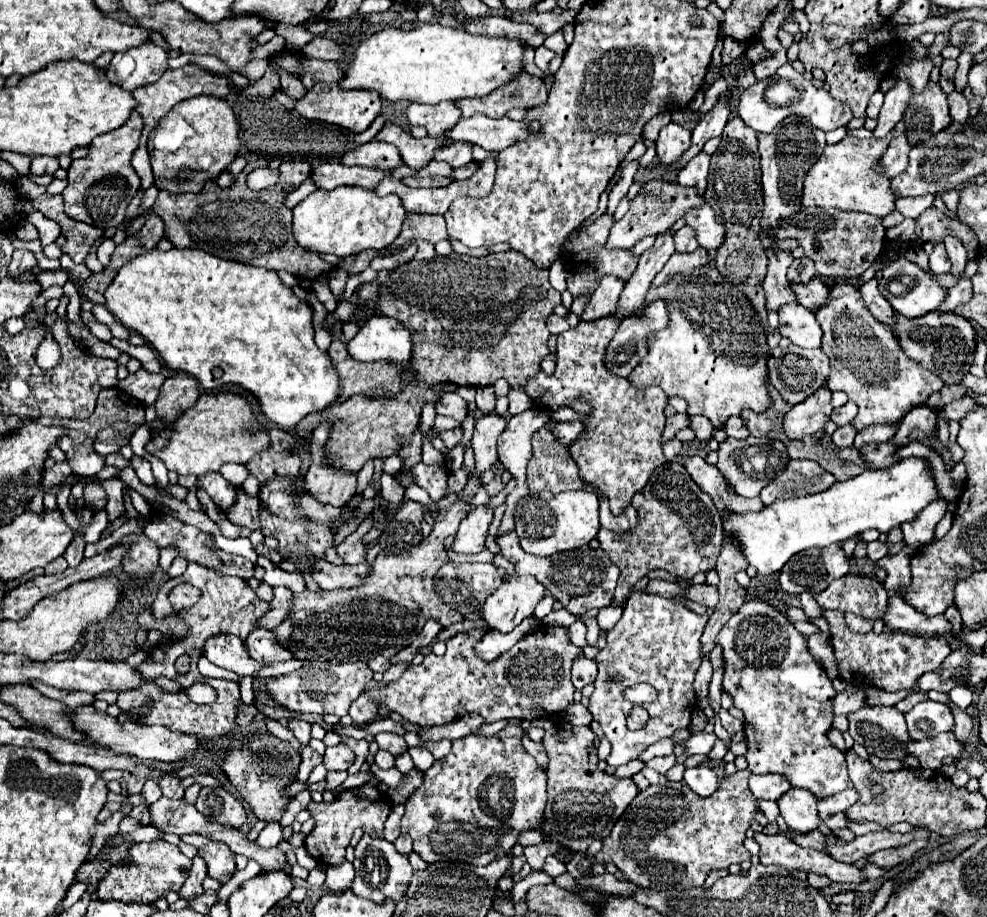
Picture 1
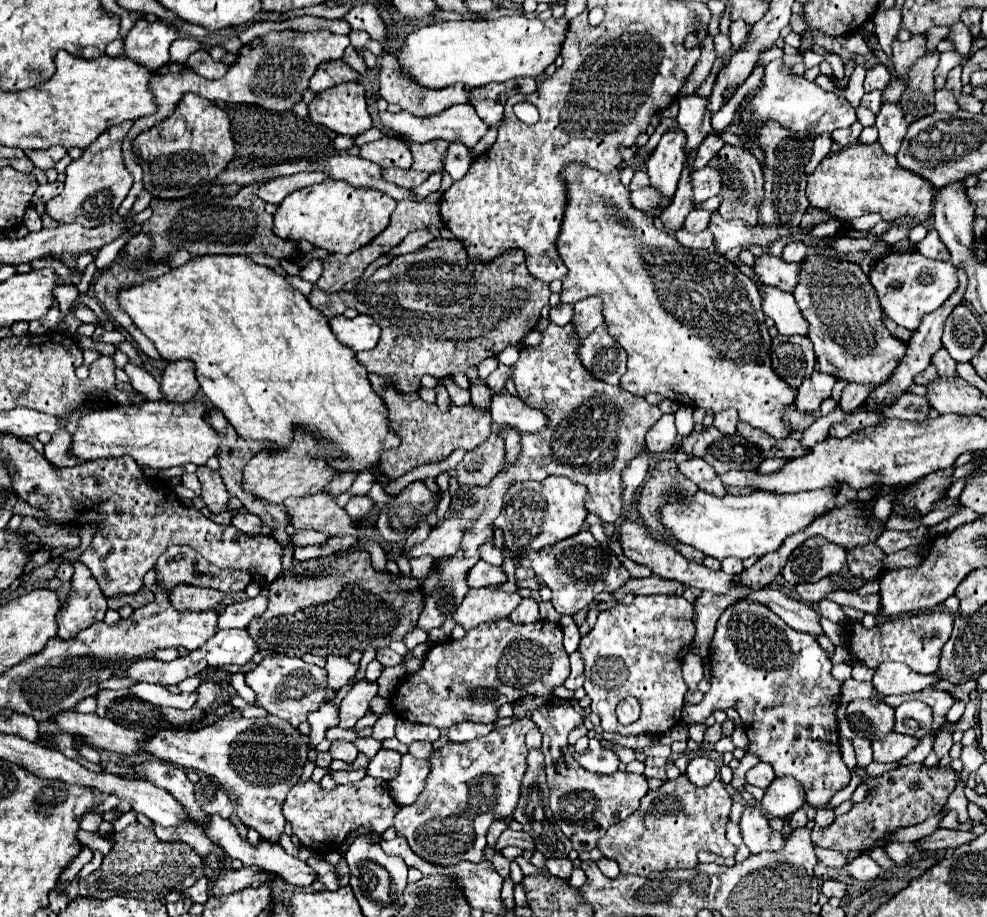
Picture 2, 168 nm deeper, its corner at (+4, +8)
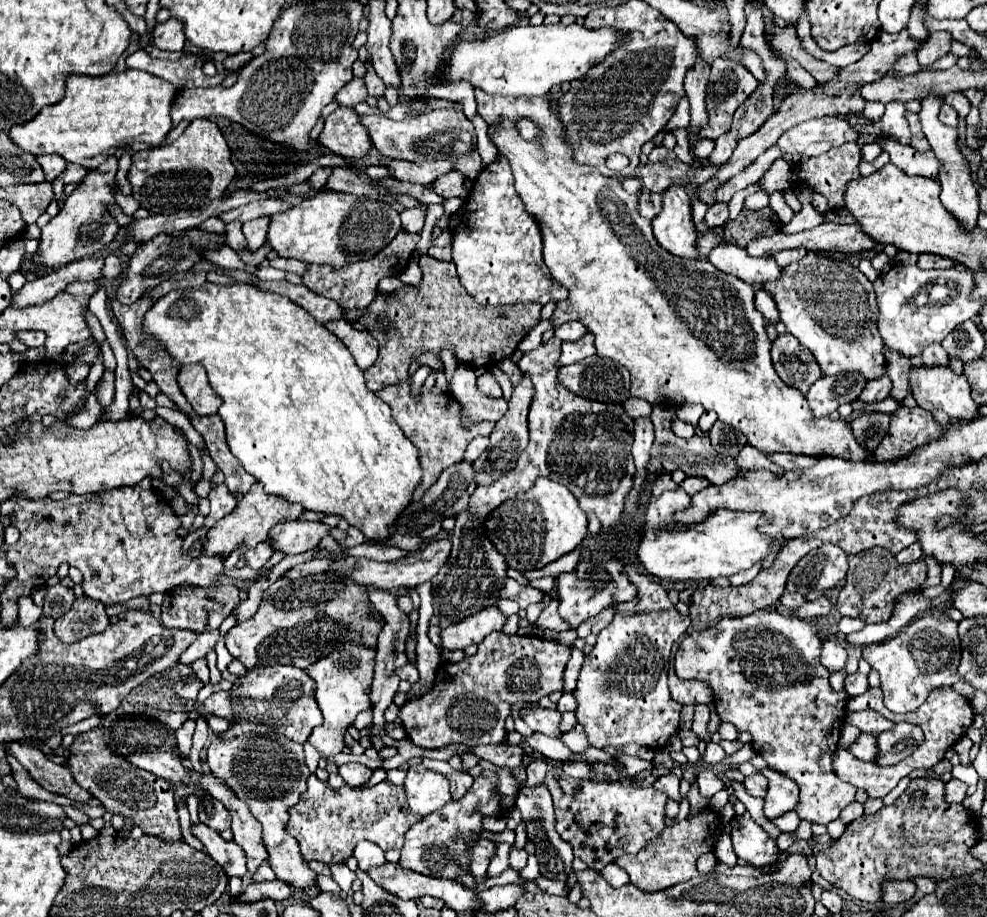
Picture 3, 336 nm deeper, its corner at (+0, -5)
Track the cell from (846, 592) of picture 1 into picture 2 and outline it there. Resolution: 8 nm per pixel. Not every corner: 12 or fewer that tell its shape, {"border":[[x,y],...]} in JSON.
{"border":[[829,578],[815,584],[797,584],[803,602],[819,602],[829,592],[841,590]]}

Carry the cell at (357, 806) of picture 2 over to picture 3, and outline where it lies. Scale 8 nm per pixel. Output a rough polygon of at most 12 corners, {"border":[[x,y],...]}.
{"border":[[403,787],[333,791],[289,809],[303,859],[345,863],[363,839],[401,849],[421,819]]}

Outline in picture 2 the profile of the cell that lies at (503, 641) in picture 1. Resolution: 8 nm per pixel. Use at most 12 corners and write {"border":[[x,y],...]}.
{"border":[[531,598],[511,612],[515,624],[537,622],[539,606]]}

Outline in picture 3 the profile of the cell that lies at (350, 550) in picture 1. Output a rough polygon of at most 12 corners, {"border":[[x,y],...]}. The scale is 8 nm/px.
{"border":[[328,558],[313,559],[287,571],[287,577],[306,577],[324,573]]}

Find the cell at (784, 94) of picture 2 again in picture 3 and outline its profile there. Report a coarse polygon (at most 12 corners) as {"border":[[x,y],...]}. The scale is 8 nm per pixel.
{"border":[[817,117],[789,129],[783,153],[817,157],[857,131],[843,117]]}

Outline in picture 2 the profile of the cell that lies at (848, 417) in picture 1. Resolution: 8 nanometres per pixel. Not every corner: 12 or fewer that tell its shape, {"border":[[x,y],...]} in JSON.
{"border":[[849,382],[841,396],[841,408],[853,412],[871,394],[871,384]]}

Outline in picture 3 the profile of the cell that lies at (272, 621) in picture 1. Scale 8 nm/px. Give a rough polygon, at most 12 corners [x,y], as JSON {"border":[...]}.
{"border":[[219,629],[201,633],[181,655],[179,663],[189,665],[205,657],[221,637]]}

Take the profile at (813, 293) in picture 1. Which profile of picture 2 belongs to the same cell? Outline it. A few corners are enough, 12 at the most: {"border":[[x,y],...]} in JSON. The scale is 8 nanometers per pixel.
{"border":[[763,252],[753,272],[759,282],[789,292],[799,264]]}

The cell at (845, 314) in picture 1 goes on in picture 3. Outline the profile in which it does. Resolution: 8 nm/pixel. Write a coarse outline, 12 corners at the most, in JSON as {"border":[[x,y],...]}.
{"border":[[807,253],[763,285],[823,375],[885,375],[871,281]]}

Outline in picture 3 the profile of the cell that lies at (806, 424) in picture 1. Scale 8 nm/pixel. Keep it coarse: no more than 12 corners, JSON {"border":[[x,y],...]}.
{"border":[[859,373],[821,377],[805,395],[813,417],[855,401]]}

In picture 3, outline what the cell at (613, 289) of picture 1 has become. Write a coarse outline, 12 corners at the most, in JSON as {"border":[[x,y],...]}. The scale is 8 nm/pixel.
{"border":[[591,331],[581,341],[563,341],[559,365],[577,363],[595,353]]}

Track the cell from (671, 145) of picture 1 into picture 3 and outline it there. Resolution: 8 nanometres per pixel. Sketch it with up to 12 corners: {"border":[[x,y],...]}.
{"border":[[681,185],[665,189],[653,219],[659,245],[697,259],[691,203]]}

